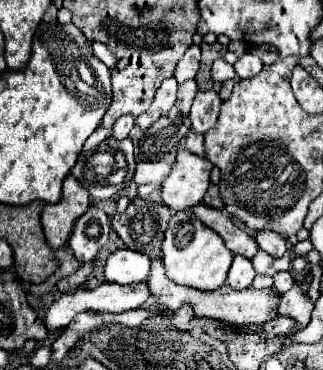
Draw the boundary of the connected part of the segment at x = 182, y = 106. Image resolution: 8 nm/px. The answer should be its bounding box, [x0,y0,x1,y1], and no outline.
[176,80,198,114]

